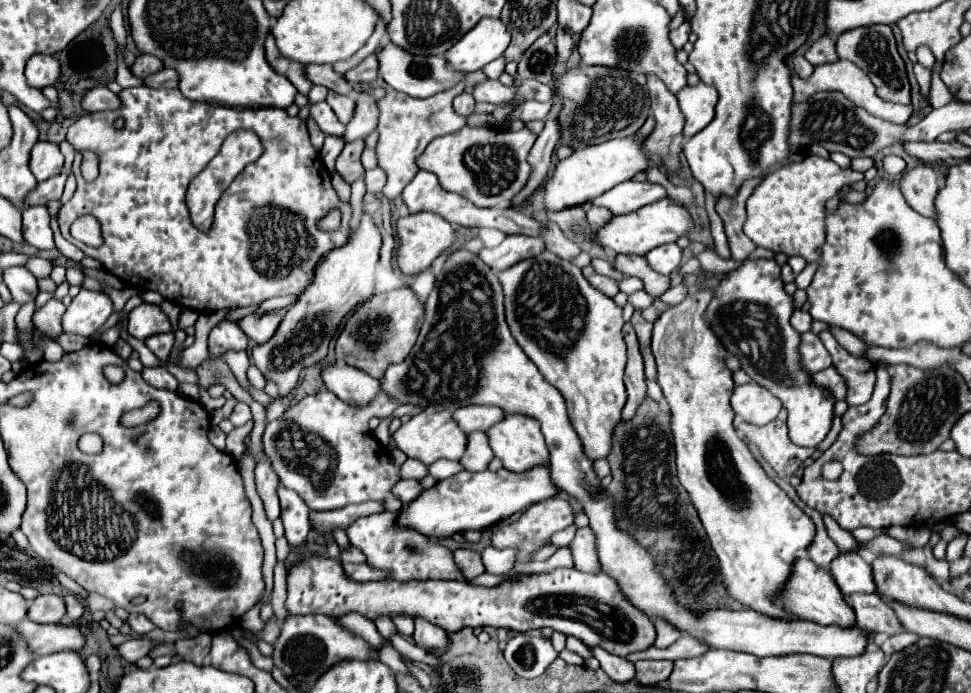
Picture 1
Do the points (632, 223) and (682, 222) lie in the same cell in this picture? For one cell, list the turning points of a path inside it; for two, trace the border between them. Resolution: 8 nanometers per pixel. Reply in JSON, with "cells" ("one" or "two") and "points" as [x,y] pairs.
{"cells":"one","points":[[634,222]]}

